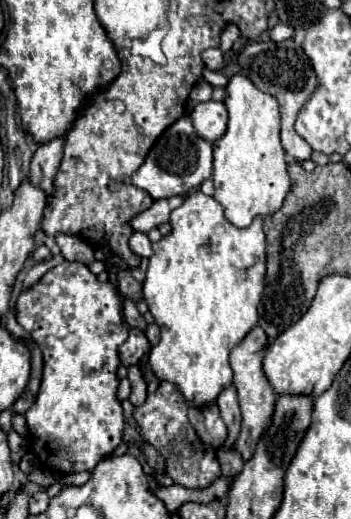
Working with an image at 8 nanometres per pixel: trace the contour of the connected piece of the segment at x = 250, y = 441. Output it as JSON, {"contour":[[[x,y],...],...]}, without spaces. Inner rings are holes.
{"contour":[[[260,326],[252,328],[248,332],[248,336],[230,352],[230,366],[234,370],[234,386],[236,386],[236,394],[238,394],[238,402],[240,402],[240,410],[242,410],[242,432],[236,440],[236,450],[242,454],[244,460],[250,460],[256,444],[260,442],[260,438],[264,436],[264,432],[268,430],[270,422],[272,422],[272,414],[274,414],[274,406],[276,406],[276,394],[270,388],[264,372],[262,372],[262,360],[268,348],[268,340],[266,334]]]}

